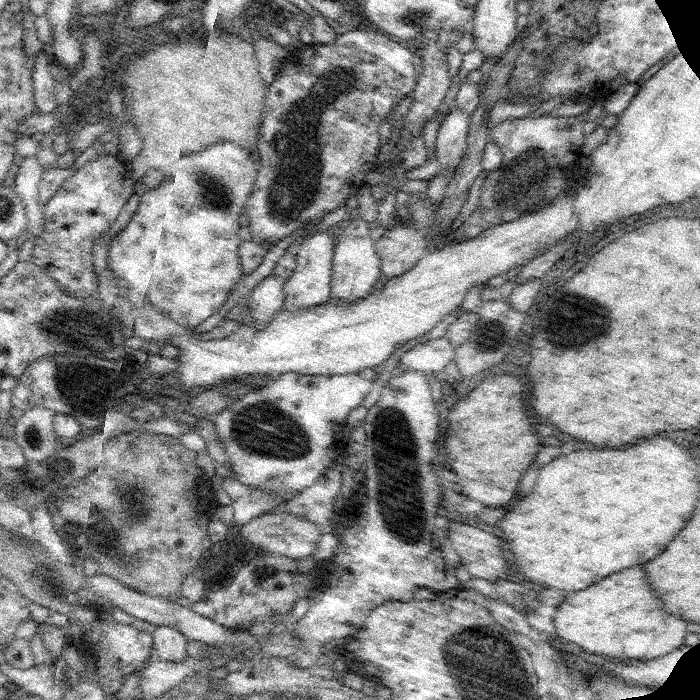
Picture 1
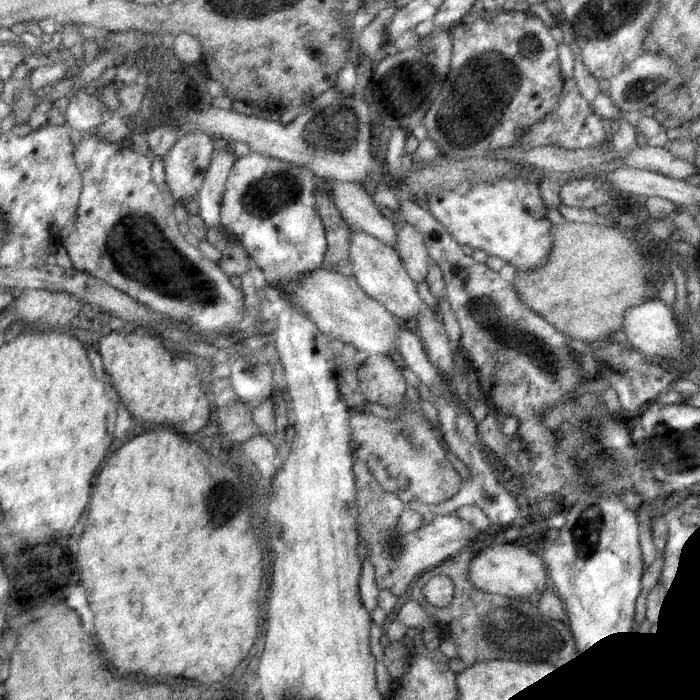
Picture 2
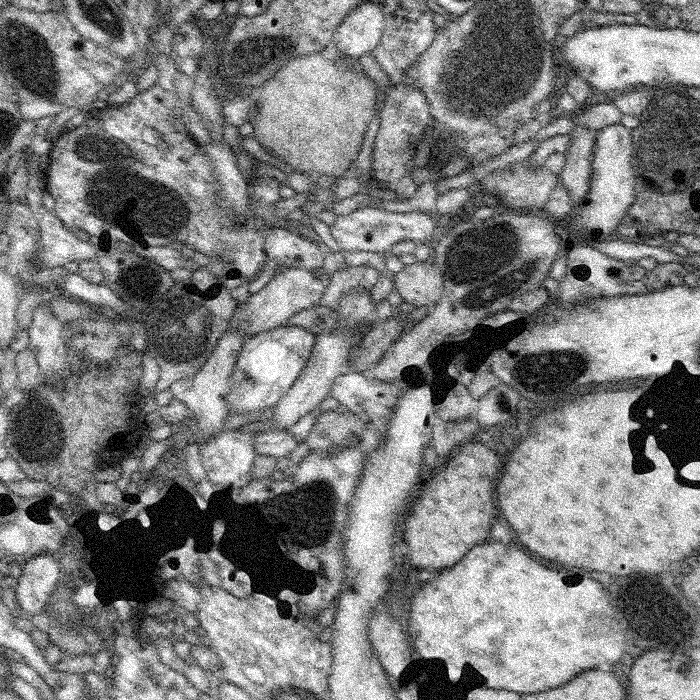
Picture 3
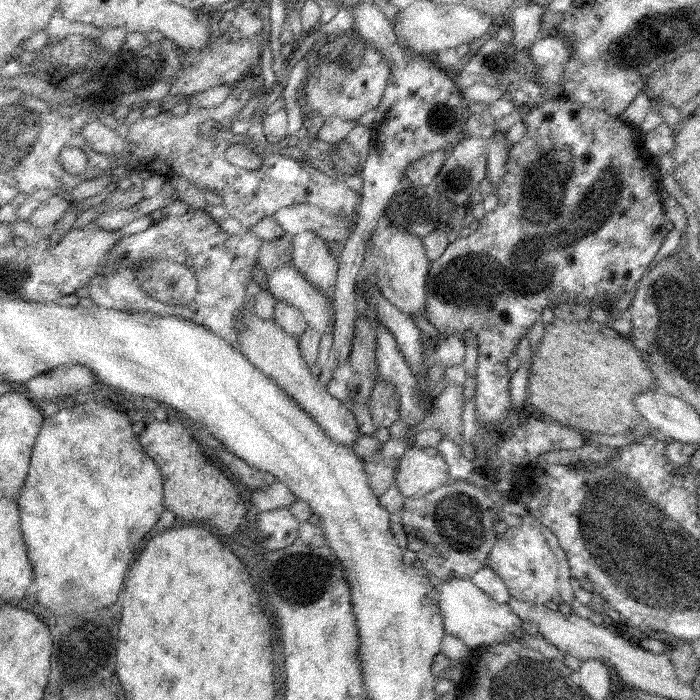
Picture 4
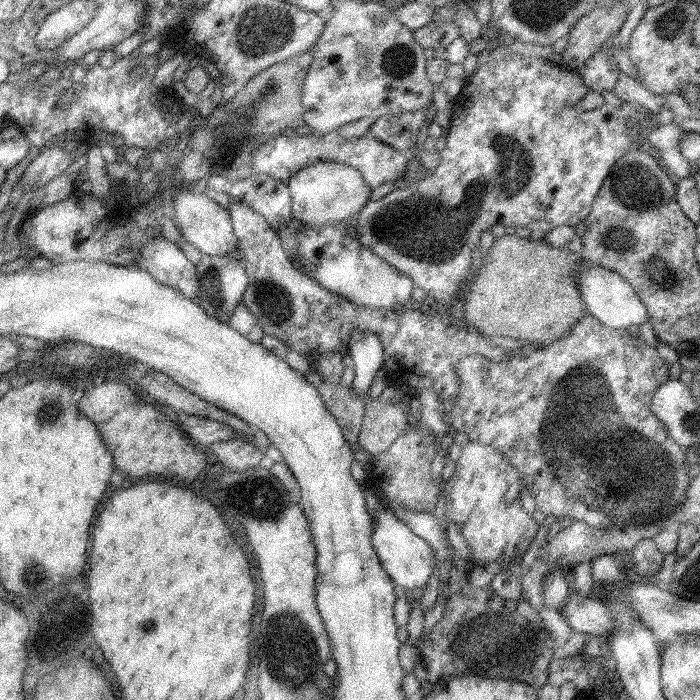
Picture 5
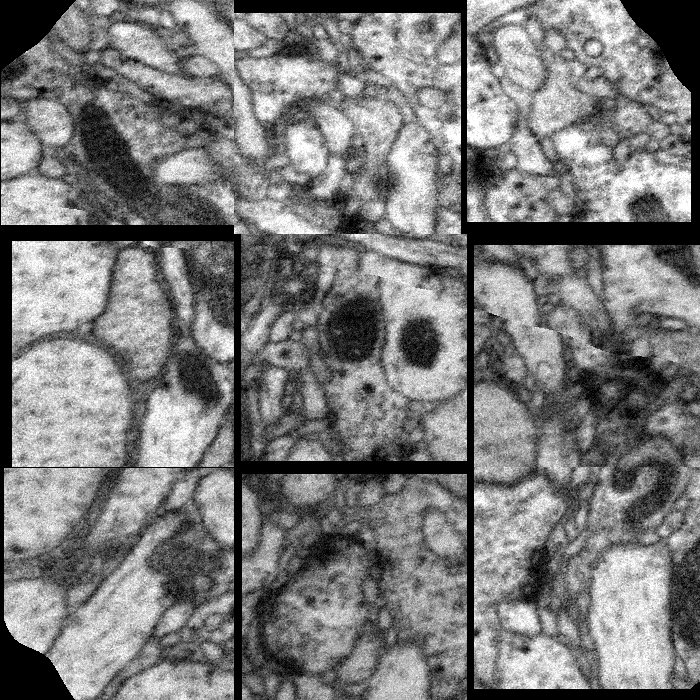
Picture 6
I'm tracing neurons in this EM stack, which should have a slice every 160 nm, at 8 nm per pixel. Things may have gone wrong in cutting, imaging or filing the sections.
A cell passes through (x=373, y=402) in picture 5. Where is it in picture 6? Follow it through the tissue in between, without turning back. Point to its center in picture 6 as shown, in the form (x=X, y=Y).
(x=309, y=480)

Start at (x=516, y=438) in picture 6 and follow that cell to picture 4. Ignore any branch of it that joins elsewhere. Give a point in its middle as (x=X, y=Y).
(x=582, y=379)

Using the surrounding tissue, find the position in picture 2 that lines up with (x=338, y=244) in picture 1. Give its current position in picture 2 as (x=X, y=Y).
(x=418, y=336)

